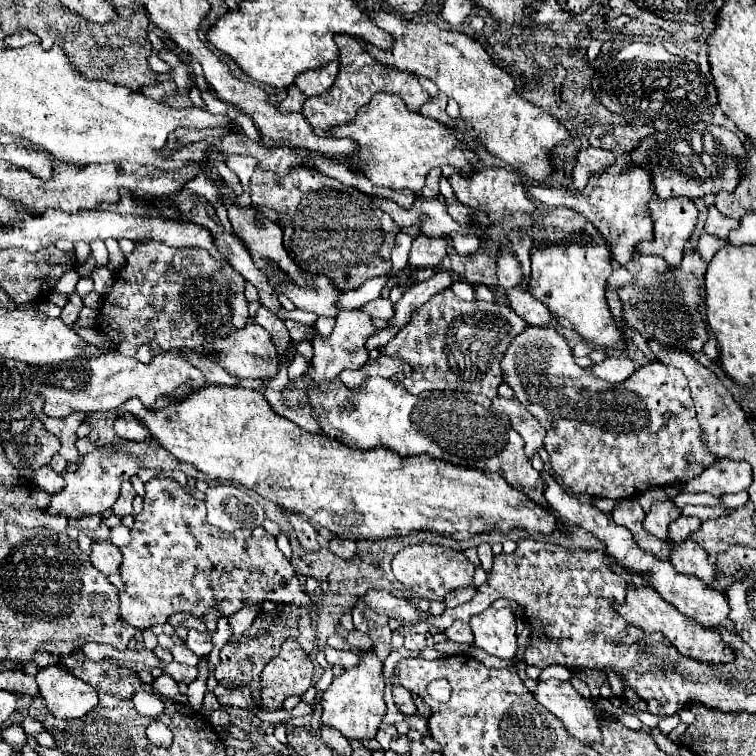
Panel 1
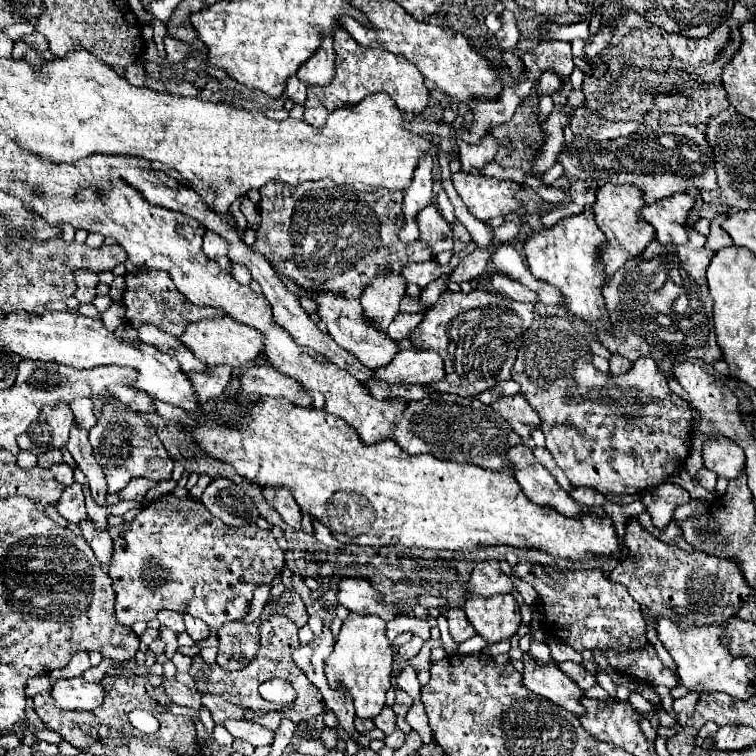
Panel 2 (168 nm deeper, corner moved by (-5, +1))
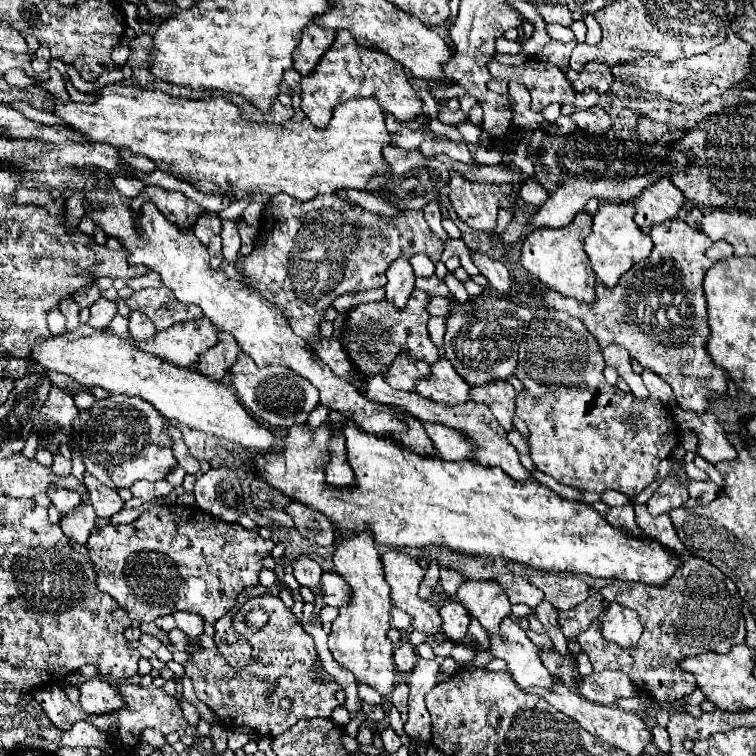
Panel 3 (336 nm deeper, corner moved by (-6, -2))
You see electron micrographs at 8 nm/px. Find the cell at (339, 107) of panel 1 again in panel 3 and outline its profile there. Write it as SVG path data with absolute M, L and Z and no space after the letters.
M337 30L335 42L325 52L321 64L311 76L301 80L301 90L301 108L307 120L319 128L329 124L331 112L337 104L353 98L375 98L381 108L393 114L399 122L413 122L423 114L423 102L415 94L405 68L383 52L361 48L347 30Z

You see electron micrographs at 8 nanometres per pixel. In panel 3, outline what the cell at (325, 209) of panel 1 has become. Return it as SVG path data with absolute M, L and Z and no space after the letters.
M275 194L265 204L263 212L267 212L265 226L261 226L259 242L253 252L243 258L243 274L249 278L253 288L283 310L293 332L303 340L319 336L319 322L337 296L383 288L385 270L393 260L401 256L409 260L411 256L423 252L431 258L431 262L437 262L443 252L441 240L429 230L421 210L399 210L395 220L395 216L367 212L359 204L339 198L337 194L319 194L307 202L293 200L287 194Z

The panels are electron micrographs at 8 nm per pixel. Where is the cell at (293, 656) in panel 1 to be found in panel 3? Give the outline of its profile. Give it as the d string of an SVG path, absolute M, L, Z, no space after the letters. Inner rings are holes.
M267 594L247 600L235 614L233 626L237 632L245 634L253 646L251 662L243 670L233 672L233 668L227 666L219 652L209 652L203 648L191 652L185 664L185 676L191 678L197 698L205 702L213 712L217 712L227 728L249 726L261 736L279 736L283 730L295 726L301 718L329 718L331 712L341 706L335 694L311 680L307 668L315 662L315 658L307 648L309 634L301 628L301 624L297 624L293 612L283 604L279 596ZM251 608L263 608L269 614L267 624L259 630L251 630L245 622ZM281 698L293 700L291 712L283 712L279 708Z

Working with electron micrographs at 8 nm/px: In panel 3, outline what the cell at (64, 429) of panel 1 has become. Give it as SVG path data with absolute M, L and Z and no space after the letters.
M85 472L85 486L91 496L91 506L95 508L99 518L111 518L113 514L117 514L123 508L123 500L119 498L117 490L101 484L89 472Z

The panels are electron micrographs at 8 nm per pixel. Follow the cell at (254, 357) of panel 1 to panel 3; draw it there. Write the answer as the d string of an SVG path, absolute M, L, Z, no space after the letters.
M197 318L157 332L151 342L137 342L137 346L175 366L193 366L201 354L217 346L221 332L207 318Z

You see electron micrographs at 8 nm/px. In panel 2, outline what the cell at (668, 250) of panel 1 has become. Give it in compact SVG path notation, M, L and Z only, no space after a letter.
M672 193L652 205L642 209L642 219L646 219L656 229L656 239L662 245L686 241L686 217L694 207L694 197L690 193Z

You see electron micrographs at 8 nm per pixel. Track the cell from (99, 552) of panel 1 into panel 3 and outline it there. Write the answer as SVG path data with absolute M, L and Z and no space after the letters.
M81 504L75 512L63 516L59 526L61 526L61 530L65 532L67 538L75 540L81 546L87 546L91 532L95 532L95 528L97 528L95 522L97 522L95 510L89 504Z

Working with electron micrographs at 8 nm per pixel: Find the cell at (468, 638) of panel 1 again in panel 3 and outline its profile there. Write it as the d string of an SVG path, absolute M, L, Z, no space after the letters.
M447 602L441 610L439 616L443 620L443 630L453 642L461 642L463 636L467 636L469 628L469 612L459 604L459 602Z

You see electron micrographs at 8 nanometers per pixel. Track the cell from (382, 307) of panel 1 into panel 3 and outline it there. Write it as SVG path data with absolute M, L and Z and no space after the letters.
M431 298L427 304L427 312L431 316L447 316L449 304L451 304L451 298Z

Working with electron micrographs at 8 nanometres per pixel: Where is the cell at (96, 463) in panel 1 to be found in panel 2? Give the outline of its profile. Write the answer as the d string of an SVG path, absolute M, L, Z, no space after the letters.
M104 403L100 409L98 423L88 433L88 441L94 449L96 461L104 469L108 481L108 493L118 493L134 477L148 477L154 481L162 481L170 479L172 475L172 459L164 449L162 441L158 439L154 425L140 411L118 407L114 403Z

